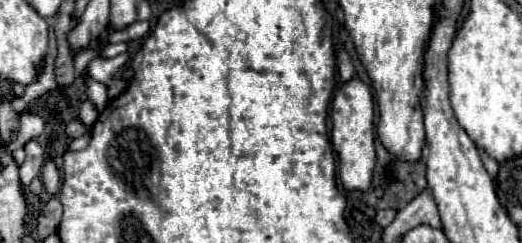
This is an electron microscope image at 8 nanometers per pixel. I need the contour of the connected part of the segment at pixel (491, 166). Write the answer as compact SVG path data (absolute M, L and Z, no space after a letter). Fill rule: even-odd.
M479 149L479 157L481 157L481 161L483 161L483 165L485 165L487 173L495 179L495 177L497 177L497 171L499 171L499 163L497 163L493 157L489 157L483 149Z

